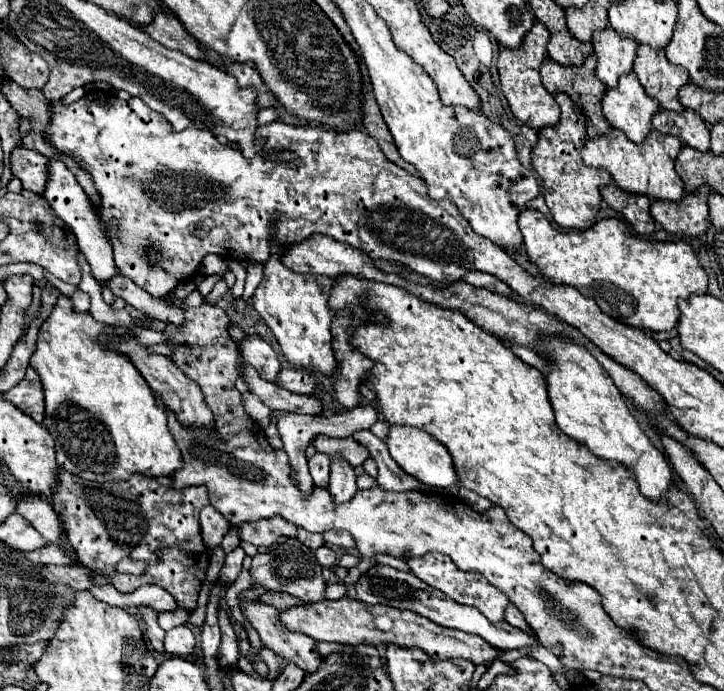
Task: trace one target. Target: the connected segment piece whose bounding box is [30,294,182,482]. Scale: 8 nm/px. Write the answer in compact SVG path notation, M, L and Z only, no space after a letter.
M60 294L54 310L42 322L38 332L38 342L34 354L30 356L30 366L38 372L44 386L44 426L54 436L56 460L64 470L72 474L84 474L86 470L100 474L100 482L126 480L132 472L168 476L182 466L182 458L166 426L166 414L156 406L150 388L146 388L146 382L142 376L138 376L138 368L134 368L126 356L118 356L114 348L102 348L102 344L98 344L98 332L106 332L106 328L110 326L96 322L90 312L76 312L72 298Z

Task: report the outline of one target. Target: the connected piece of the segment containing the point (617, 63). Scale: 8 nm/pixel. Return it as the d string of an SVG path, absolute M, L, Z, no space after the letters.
M606 28L602 32L594 32L592 46L598 56L596 76L608 88L616 88L620 76L632 72L638 44L634 44L634 40L620 38L612 28Z

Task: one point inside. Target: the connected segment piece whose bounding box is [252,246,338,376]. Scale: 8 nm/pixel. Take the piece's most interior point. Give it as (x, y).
(295, 306)

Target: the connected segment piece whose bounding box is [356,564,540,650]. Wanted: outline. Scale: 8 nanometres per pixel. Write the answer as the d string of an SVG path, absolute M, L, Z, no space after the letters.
M374 566L370 568L366 574L360 576L360 580L356 582L356 592L358 592L358 600L366 602L366 604L386 604L386 606L394 606L400 610L412 610L440 626L446 628L456 628L468 634L478 634L482 636L490 646L498 648L498 650L514 650L514 648L538 648L538 638L532 632L522 632L518 628L502 628L500 624L492 624L480 610L476 610L474 606L466 606L466 604L458 604L454 600L450 600L444 592L438 592L436 588L430 588L426 582L418 580L418 576L414 576L412 572L400 572L394 570L390 566Z

